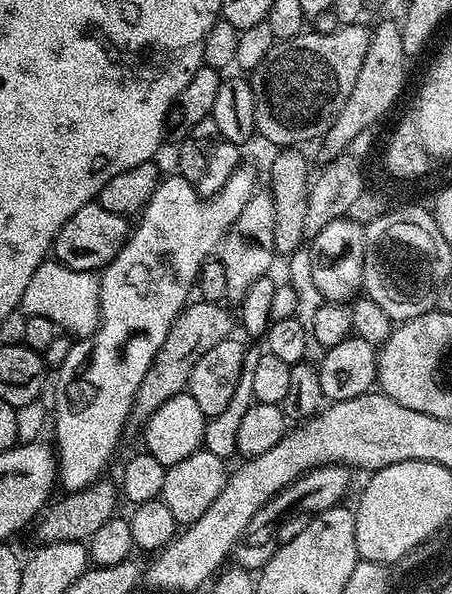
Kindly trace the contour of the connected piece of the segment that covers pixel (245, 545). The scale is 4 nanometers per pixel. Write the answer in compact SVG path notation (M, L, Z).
M336 464L332 466L317 466L314 470L310 470L308 474L301 475L297 481L292 482L284 490L280 490L251 520L247 537L235 550L235 558L241 561L238 563L245 568L260 568L264 566L274 551L274 547L272 545L269 546L269 537L273 534L272 526L292 506L298 506L305 513L305 516L316 516L325 510L334 509L340 503L337 501L349 490L349 474L351 475L351 470L348 466L338 466Z

